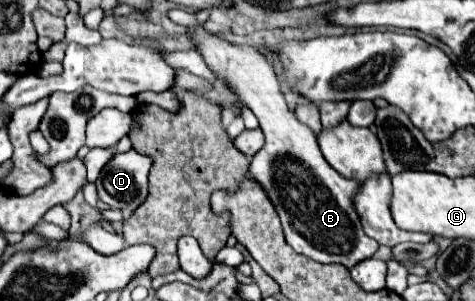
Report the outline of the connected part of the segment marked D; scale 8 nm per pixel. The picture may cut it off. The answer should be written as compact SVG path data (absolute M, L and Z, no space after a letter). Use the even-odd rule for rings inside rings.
M135 149L117 153L95 181L99 199L111 209L121 209L125 213L135 211L147 197L147 175L151 165L153 161Z

